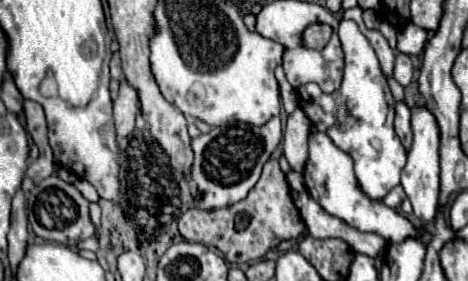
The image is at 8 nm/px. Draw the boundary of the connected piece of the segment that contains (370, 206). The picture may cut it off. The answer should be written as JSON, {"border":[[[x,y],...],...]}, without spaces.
{"border":[[[311,131],[307,145],[309,145],[309,159],[307,159],[305,171],[303,171],[305,187],[307,187],[309,195],[329,215],[333,215],[333,217],[349,223],[357,231],[371,231],[371,233],[377,233],[377,235],[385,235],[387,241],[405,241],[407,237],[415,237],[415,239],[419,239],[425,245],[431,241],[431,233],[429,231],[417,229],[397,209],[385,207],[383,201],[369,199],[361,191],[359,181],[357,181],[355,171],[353,171],[353,159],[351,159],[351,155],[347,155],[345,151],[341,151],[339,147],[335,147],[335,143],[329,139],[329,135],[325,135],[321,131]]]}

